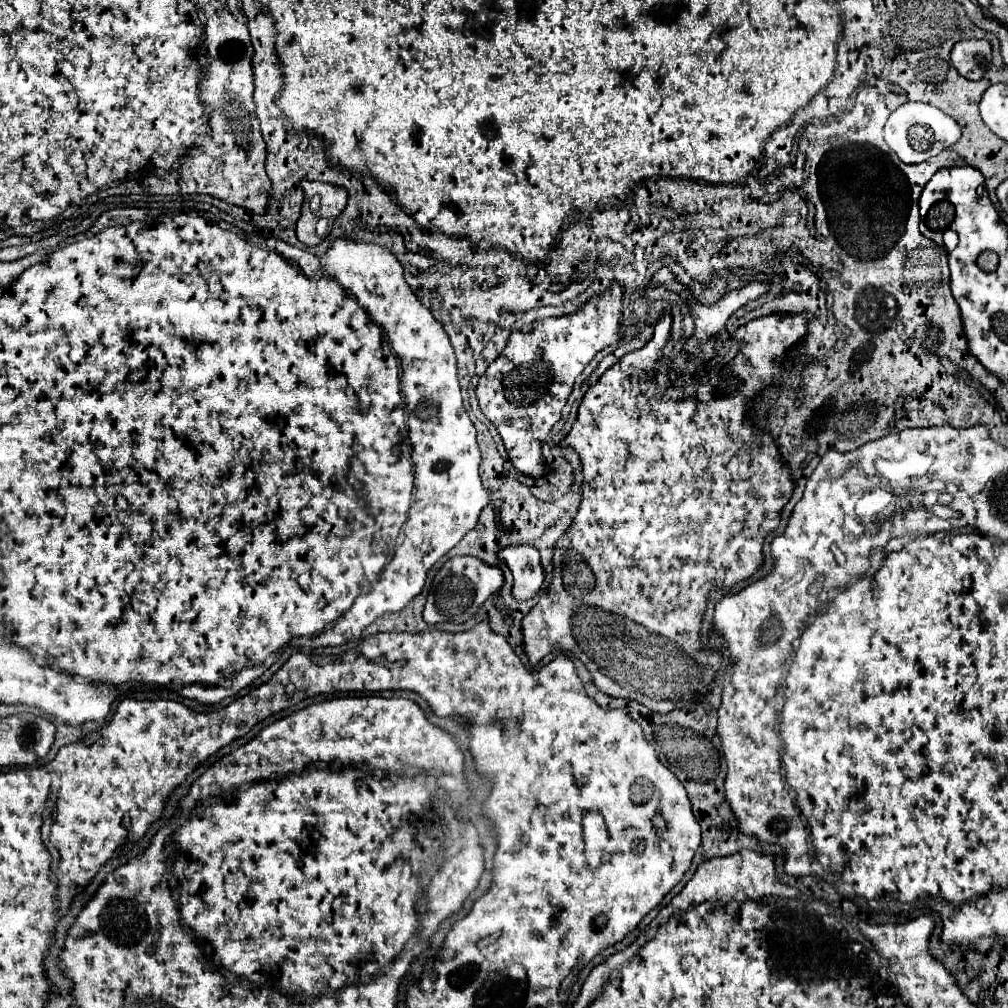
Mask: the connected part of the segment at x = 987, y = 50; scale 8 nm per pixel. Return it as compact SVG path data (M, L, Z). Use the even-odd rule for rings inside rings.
M961 40L951 50L951 64L967 80L981 80L991 62L991 44L987 40Z

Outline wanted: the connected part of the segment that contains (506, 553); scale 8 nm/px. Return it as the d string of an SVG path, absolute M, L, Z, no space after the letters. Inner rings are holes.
M505 546L505 550L501 550L501 562L505 562L513 574L513 596L517 600L527 600L539 592L543 584L543 568L535 546Z

